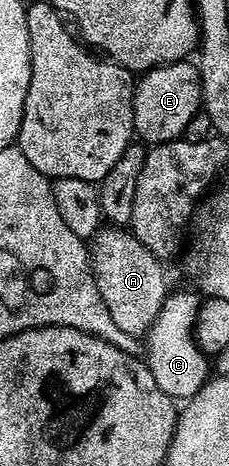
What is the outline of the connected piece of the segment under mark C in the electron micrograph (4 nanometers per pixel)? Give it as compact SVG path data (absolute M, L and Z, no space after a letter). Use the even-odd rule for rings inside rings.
M172 291L165 298L159 316L147 332L149 358L146 357L146 365L155 376L160 390L181 402L187 402L199 393L211 374L208 355L196 341L197 314L201 300L196 293L193 294Z

